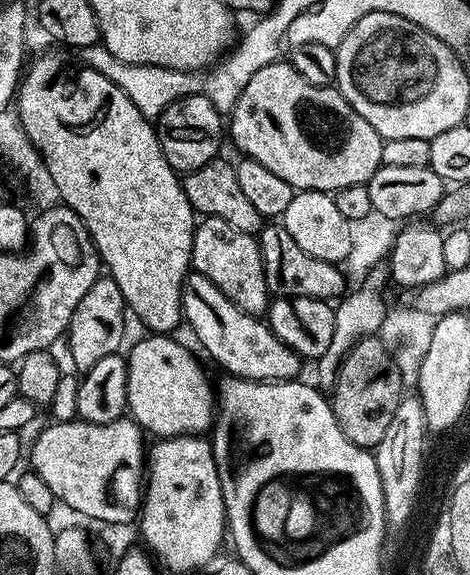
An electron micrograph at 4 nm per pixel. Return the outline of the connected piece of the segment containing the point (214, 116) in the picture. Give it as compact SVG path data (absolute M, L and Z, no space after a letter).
M191 94L170 104L154 122L166 160L177 172L197 170L221 153L220 141L226 138L226 122L212 101L201 94Z

